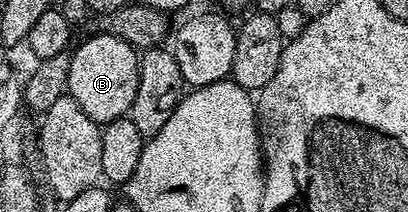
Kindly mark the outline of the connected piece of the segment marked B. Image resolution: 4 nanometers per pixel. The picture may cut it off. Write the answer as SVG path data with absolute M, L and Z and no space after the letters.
M101 31L96 35L97 37L82 42L76 50L71 50L66 93L76 100L86 115L90 115L90 119L107 123L131 114L134 95L138 95L140 58L130 42Z

